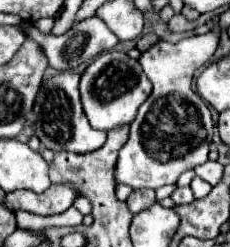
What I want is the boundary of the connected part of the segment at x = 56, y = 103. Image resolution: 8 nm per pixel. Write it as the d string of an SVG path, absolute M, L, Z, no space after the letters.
M59 72L57 76L53 76L51 80L47 80L37 98L35 98L35 106L33 106L35 114L37 114L37 122L35 122L35 134L41 140L41 144L53 152L75 152L75 154L87 154L93 152L97 148L101 148L105 144L107 134L101 130L91 128L83 108L81 108L81 100L79 100L79 74L71 74L71 72Z

